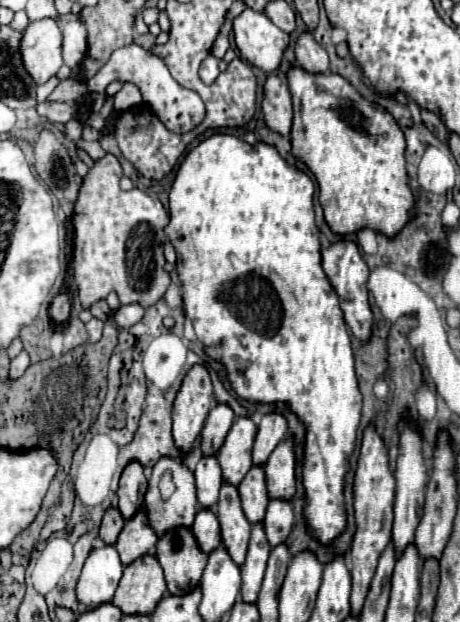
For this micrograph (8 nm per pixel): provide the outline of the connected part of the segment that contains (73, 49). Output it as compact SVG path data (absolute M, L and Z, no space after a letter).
M70 20L62 28L62 58L68 68L80 66L86 54L86 28L78 20Z

